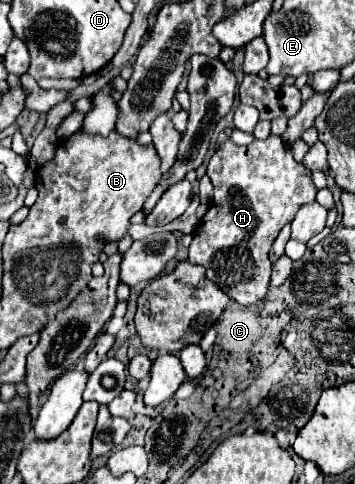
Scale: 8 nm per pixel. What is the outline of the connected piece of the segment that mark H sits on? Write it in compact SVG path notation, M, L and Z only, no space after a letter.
M269 135L265 141L255 139L249 145L235 145L231 139L225 139L209 159L207 175L213 183L213 199L209 203L209 211L195 227L193 243L189 245L189 263L203 265L207 269L207 279L221 287L221 291L239 305L253 305L261 301L269 289L269 247L283 225L295 217L299 207L315 201L317 189L311 181L311 171L293 159L291 149L283 143L281 137Z

